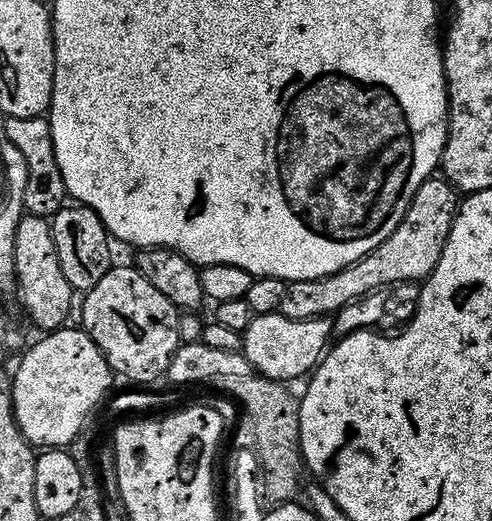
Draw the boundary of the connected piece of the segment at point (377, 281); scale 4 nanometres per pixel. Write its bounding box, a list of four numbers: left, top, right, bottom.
[280,178,461,320]

